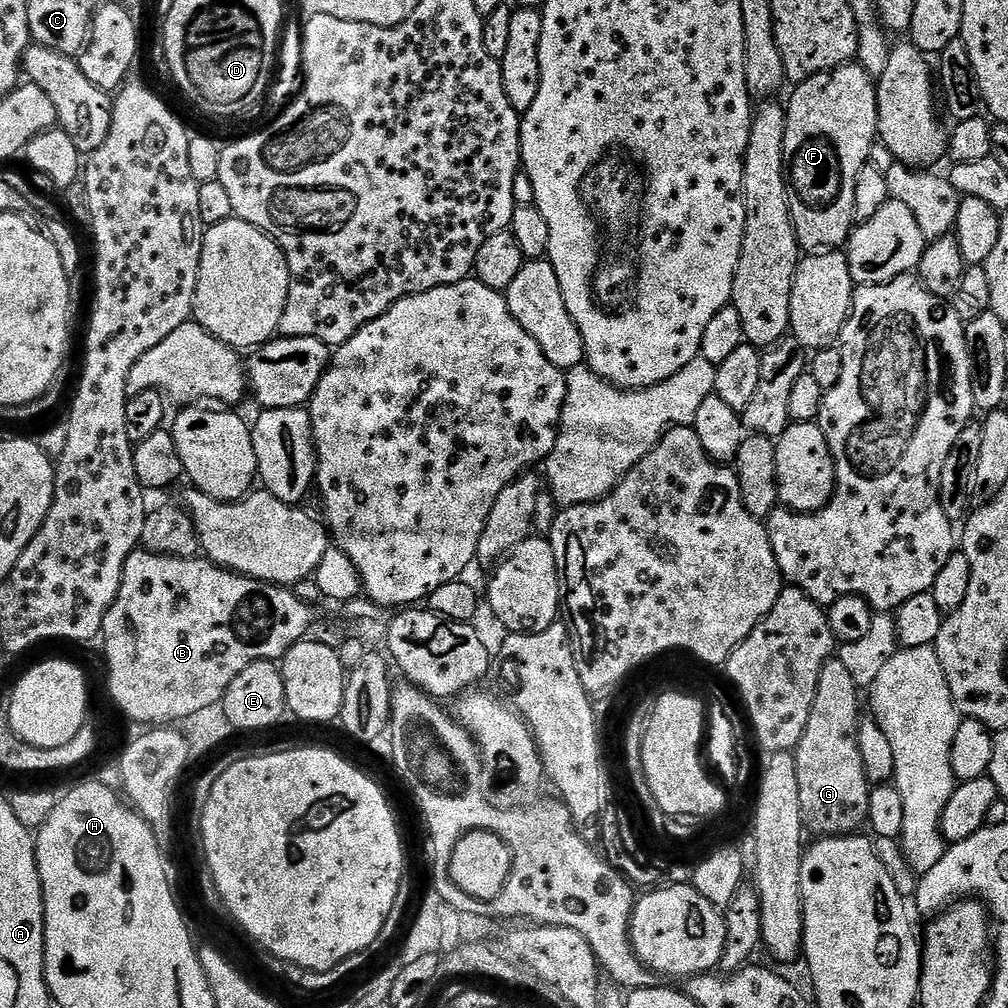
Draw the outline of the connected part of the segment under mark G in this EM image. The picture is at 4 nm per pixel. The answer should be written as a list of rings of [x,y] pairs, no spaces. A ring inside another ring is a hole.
[[[838,658],[824,663],[818,678],[809,720],[794,749],[798,770],[798,798],[805,829],[816,838],[851,836],[868,822],[870,785],[858,750],[858,730],[862,723],[860,704],[856,701],[858,687],[854,678]]]

